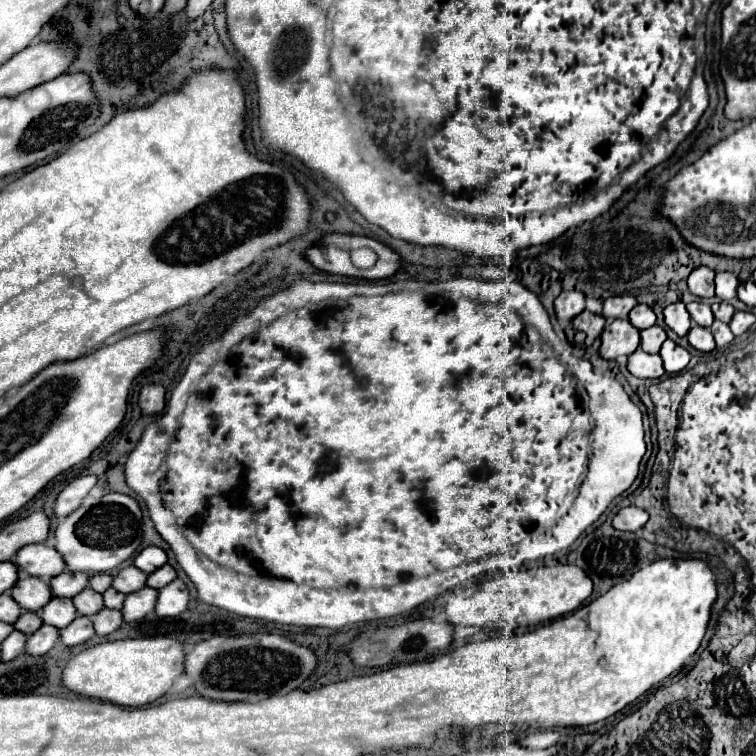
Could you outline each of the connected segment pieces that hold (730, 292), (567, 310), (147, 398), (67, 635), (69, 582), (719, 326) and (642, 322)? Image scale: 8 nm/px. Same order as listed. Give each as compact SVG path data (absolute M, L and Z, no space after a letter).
M718 272L716 274L716 298L722 302L730 302L736 296L738 278L730 272Z
M562 292L556 302L554 302L554 310L556 310L556 318L560 320L562 328L566 328L566 324L578 316L584 310L584 294L582 292Z
M148 384L140 390L140 408L142 408L142 414L146 416L154 416L154 414L160 414L166 406L166 400L164 400L164 394L166 390L162 386L156 386L156 384Z
M78 616L72 624L68 624L64 630L60 630L60 642L66 646L76 646L94 636L94 624L88 616Z
M62 572L52 578L50 588L54 596L64 596L64 598L74 598L78 592L82 592L88 586L90 574L86 572Z
M714 320L714 324L712 324L710 330L712 330L712 334L714 334L714 340L716 340L716 346L718 346L718 348L722 348L722 346L726 346L726 344L730 344L730 342L734 340L728 324L724 324L724 322L720 322L720 320Z
M636 304L632 310L630 310L630 324L636 326L638 330L644 330L644 328L650 328L656 324L656 316L652 312L650 306L646 304Z

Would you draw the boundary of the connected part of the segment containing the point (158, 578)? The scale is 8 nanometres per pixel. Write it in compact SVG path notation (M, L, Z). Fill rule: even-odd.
M164 564L162 568L158 568L156 572L152 572L148 576L148 586L160 590L160 588L168 586L168 582L172 582L172 580L176 580L176 570L170 564Z

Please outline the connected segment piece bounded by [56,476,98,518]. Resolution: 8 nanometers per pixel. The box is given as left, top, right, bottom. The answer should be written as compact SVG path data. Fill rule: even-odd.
M80 476L74 482L70 482L56 498L56 516L62 518L72 514L82 504L86 494L96 486L96 482L96 476Z

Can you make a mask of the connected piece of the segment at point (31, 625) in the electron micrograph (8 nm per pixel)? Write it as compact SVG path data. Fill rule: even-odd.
M24 612L24 614L22 614L18 620L16 620L14 628L30 636L30 634L32 634L32 632L36 632L36 630L38 630L42 624L44 624L44 622L40 620L40 616L38 616L36 612Z

